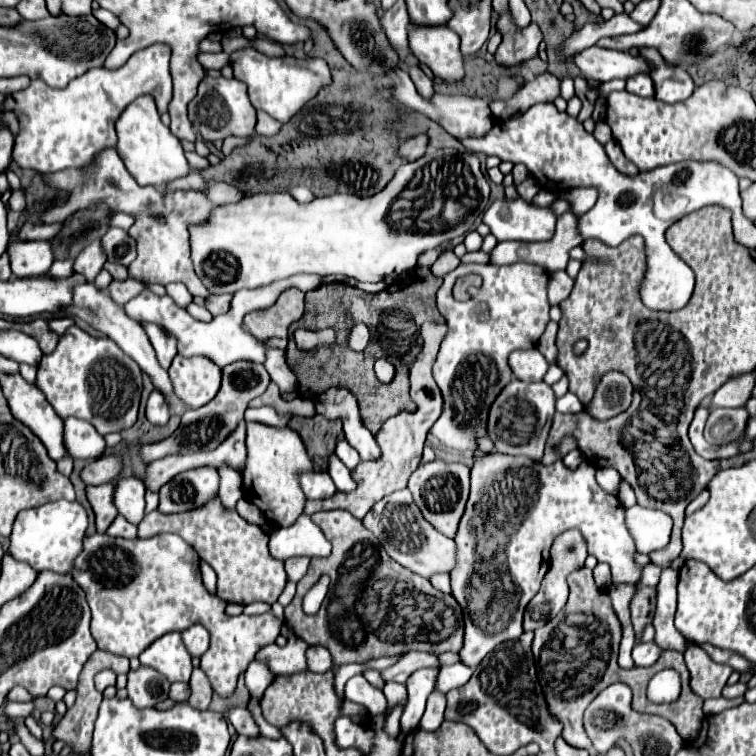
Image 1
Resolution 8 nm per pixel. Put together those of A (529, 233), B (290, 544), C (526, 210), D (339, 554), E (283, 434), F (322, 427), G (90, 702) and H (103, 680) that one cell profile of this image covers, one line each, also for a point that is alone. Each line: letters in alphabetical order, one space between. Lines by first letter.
A C
B
D
E
F
G
H

